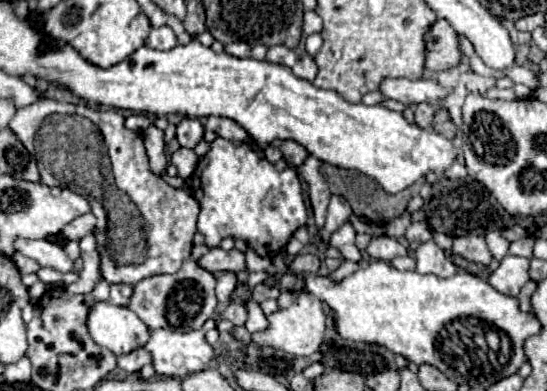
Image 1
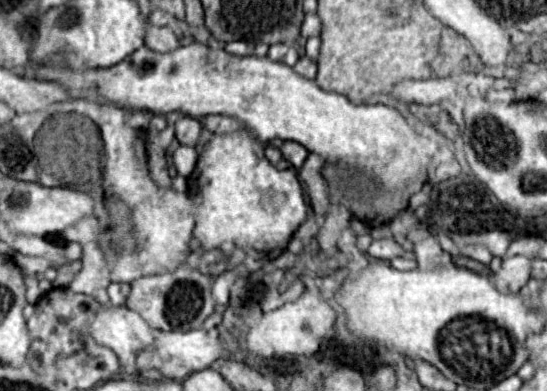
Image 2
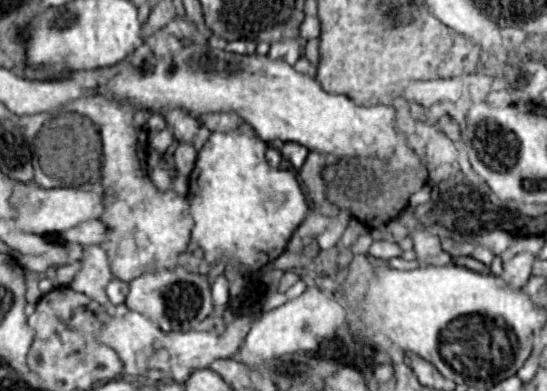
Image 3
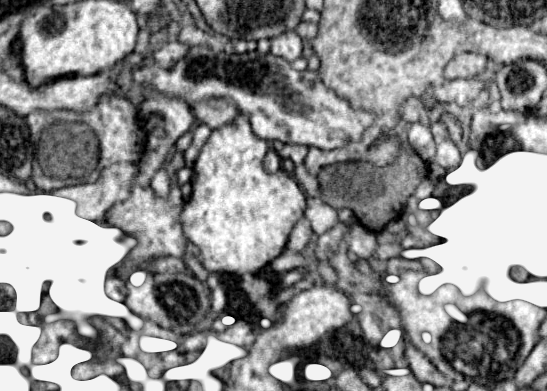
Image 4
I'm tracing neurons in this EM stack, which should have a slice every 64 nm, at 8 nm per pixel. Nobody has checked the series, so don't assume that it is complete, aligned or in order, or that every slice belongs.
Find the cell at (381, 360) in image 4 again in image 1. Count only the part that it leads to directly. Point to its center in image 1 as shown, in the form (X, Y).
(389, 383)

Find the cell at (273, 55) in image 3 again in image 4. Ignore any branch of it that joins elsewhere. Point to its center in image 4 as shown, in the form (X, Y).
(288, 46)

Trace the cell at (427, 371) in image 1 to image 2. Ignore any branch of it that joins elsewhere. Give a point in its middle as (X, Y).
(431, 378)

